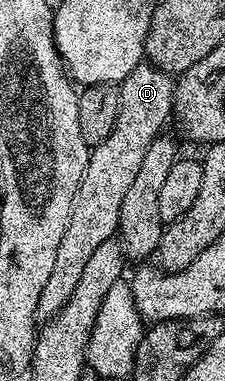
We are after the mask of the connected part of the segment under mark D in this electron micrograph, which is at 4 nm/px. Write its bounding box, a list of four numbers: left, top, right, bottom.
[38,63,174,322]

